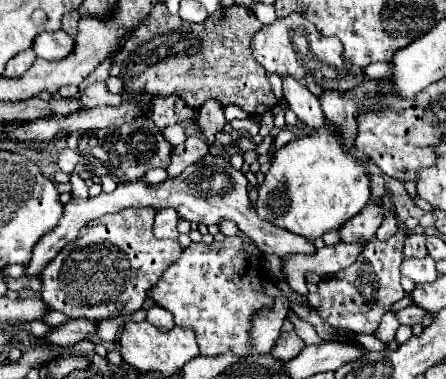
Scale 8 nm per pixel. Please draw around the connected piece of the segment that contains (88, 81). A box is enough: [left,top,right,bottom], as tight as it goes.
[78,59,110,91]

